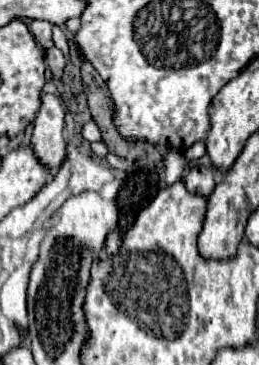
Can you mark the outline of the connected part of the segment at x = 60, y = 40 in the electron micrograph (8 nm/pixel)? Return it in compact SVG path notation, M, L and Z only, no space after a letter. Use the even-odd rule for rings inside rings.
M53 25L53 43L55 43L55 47L59 47L61 51L63 51L63 55L65 57L69 57L69 45L67 45L67 37L65 37L65 33L57 27L57 25Z

